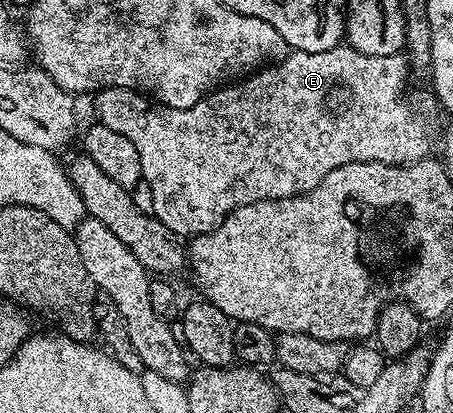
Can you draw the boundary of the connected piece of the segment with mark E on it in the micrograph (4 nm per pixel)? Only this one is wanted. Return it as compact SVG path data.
M340 43L336 49L320 53L288 52L284 61L268 65L259 72L252 73L250 77L224 84L202 97L197 103L193 103L193 107L188 109L161 105L158 101L135 92L134 89L100 89L98 93L94 94L93 101L95 101L95 113L99 116L96 117L98 124L109 127L109 131L117 131L117 135L125 135L125 139L129 139L129 143L133 143L133 147L137 147L137 156L141 158L143 181L149 183L149 188L153 190L153 216L161 223L165 223L165 227L169 227L171 233L180 238L184 237L183 239L190 239L199 236L200 233L213 231L237 207L259 201L257 195L251 193L251 151L269 151L267 155L263 155L263 159L261 159L263 163L259 161L259 165L273 165L273 169L277 169L277 175L281 177L281 183L283 183L283 177L287 171L287 191L301 190L297 191L297 197L308 193L313 187L317 187L317 183L321 183L321 179L325 179L325 175L329 175L329 171L333 171L337 167L345 167L345 163L376 161L386 165L411 165L428 156L432 150L427 125L407 106L407 101L403 98L403 88L407 85L407 69L409 70L409 62L403 53L395 53L392 57L361 55L361 51L351 48L346 43Z

